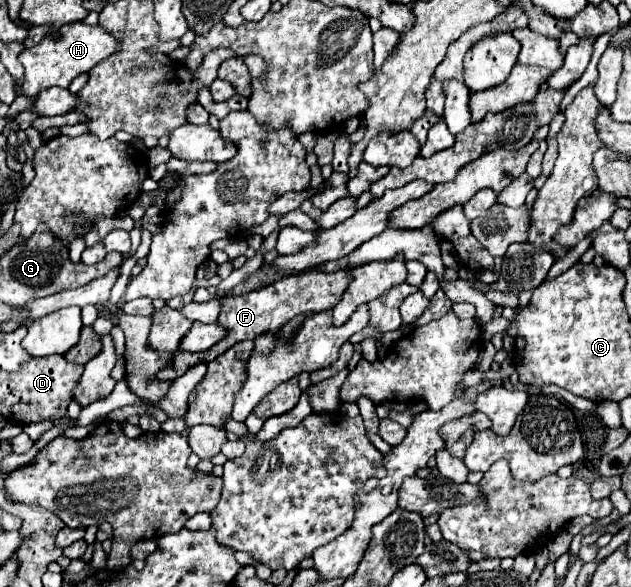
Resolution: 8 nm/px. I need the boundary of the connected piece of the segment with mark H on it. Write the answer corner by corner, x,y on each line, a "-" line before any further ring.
73,22
61,28
61,38
53,40
49,34
33,48
23,50
19,54
19,62
25,68
23,80
21,80
21,94
35,98
41,90
47,90
51,86
69,88
73,78
79,74
89,72
93,66
97,66
101,60
111,56
117,50
117,40
109,36
101,26
87,26
83,22

